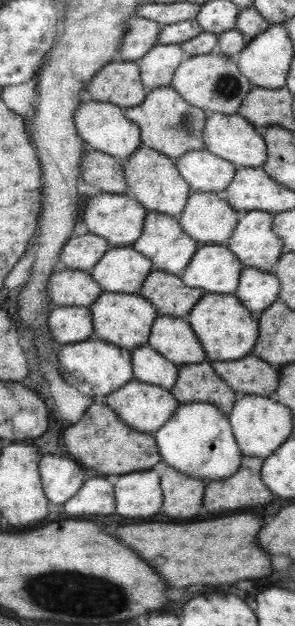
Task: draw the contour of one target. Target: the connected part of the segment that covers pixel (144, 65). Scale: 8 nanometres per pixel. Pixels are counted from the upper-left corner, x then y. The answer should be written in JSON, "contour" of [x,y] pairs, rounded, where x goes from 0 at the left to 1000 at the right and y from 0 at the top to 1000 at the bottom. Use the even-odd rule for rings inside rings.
{"contour":[[[522,72],[481,93],[451,101],[468,105],[475,131],[502,149],[573,137],[590,112],[627,93],[610,72]]]}

